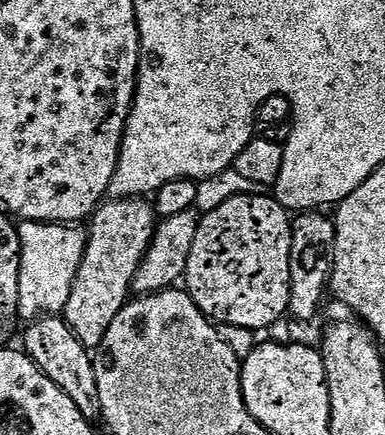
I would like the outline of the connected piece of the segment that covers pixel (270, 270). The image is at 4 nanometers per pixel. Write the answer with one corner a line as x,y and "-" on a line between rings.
254,193
258,195
234,195
231,199
223,201
219,207
211,209
207,215
203,214
198,221
198,228
196,229
196,241
192,241
192,253
188,253
188,265
186,266
186,273
184,276
185,290
189,291
192,301
207,319
213,321
215,324
226,324
228,326
242,326
248,330
258,333
261,332
261,327
270,327
283,314
284,316
290,310
290,250
292,249
292,233
290,232
292,226
291,212
287,211
285,207
278,204
277,198
268,196
266,193

